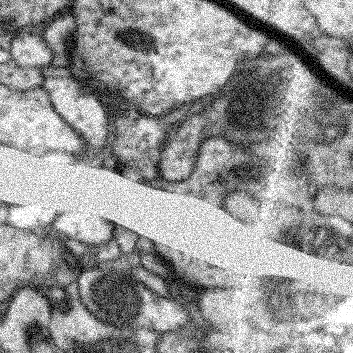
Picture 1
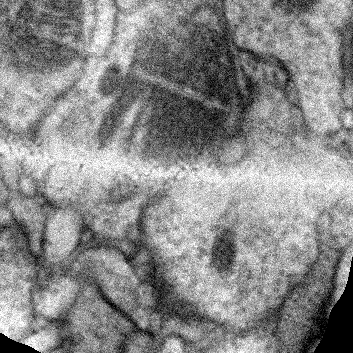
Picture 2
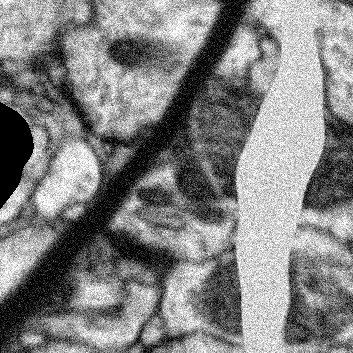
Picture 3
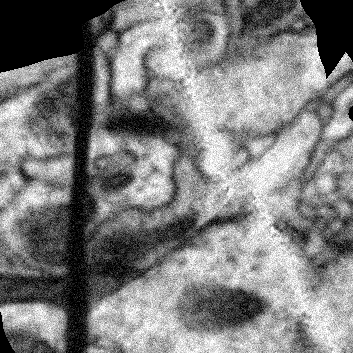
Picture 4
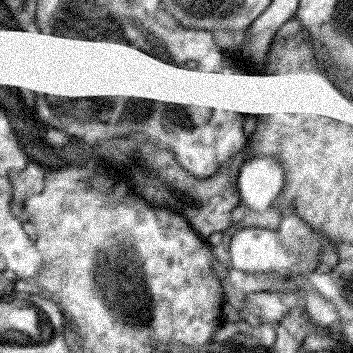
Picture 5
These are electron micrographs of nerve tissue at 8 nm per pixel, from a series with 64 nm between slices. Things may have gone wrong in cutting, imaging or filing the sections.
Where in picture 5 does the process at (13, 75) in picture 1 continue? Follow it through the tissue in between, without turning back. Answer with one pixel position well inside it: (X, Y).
(297, 323)

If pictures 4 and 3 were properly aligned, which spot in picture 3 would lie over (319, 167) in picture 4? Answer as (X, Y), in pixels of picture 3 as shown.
(43, 154)

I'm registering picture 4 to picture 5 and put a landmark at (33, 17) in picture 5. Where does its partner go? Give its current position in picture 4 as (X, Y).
(10, 262)

